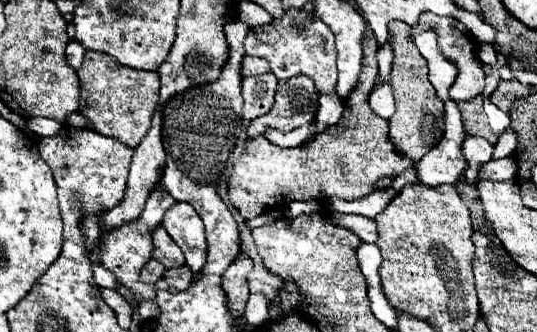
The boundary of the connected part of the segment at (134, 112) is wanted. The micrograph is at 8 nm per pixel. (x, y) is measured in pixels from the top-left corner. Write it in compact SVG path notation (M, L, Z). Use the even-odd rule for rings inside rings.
M87 52L77 76L81 80L79 114L91 122L95 132L117 138L129 148L137 148L151 128L151 116L159 102L159 74L125 68L111 56Z

